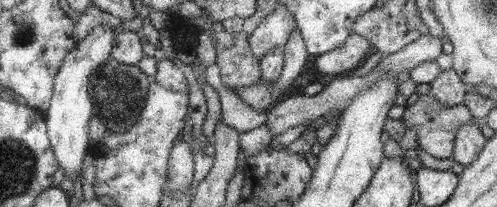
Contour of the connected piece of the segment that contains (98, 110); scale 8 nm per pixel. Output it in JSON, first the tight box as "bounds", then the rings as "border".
{"bounds":[90,56,152,134],"border":[[[111,56],[90,76],[90,98],[92,116],[98,116],[99,122],[106,127],[106,134],[126,132],[141,119],[141,112],[148,95],[148,86],[152,78],[144,74],[136,65],[126,65]]]}

